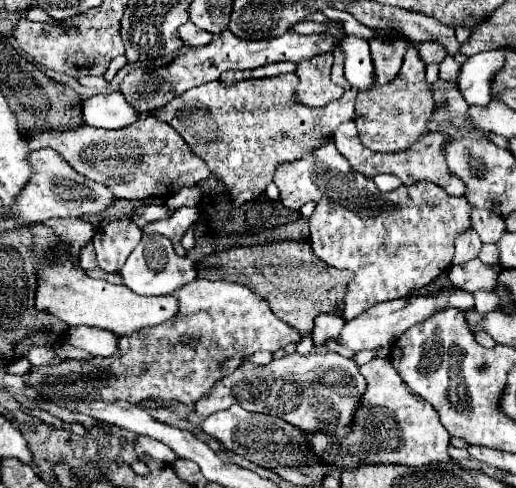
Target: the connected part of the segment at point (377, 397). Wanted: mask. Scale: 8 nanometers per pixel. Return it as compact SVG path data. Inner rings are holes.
M373 359L359 367L359 371L367 379L367 391L353 421L353 435L349 435L349 439L341 439L341 443L337 439L329 439L325 433L309 435L319 459L341 463L341 471L355 469L363 463L401 463L419 467L451 459L447 453L449 433L441 425L437 411L423 397L409 391L389 359Z

